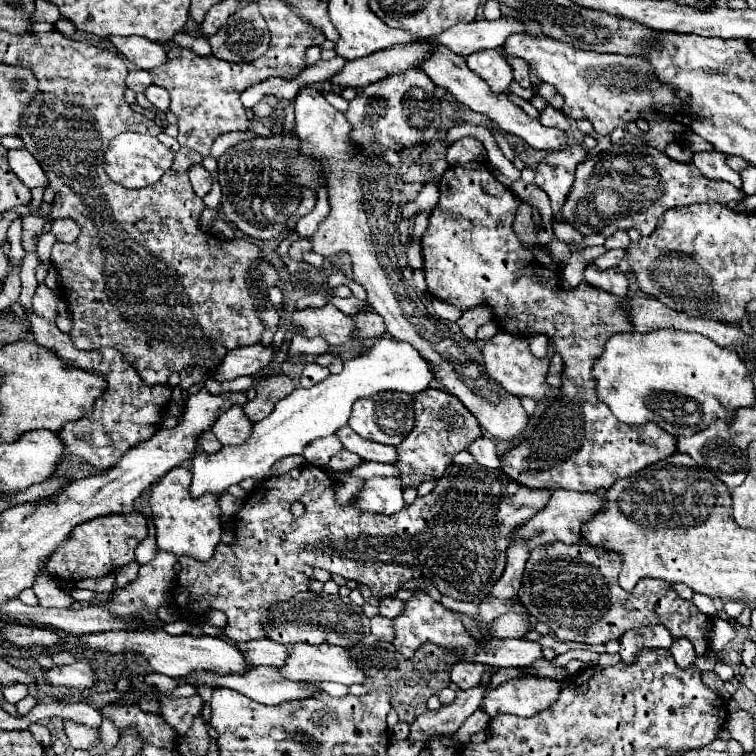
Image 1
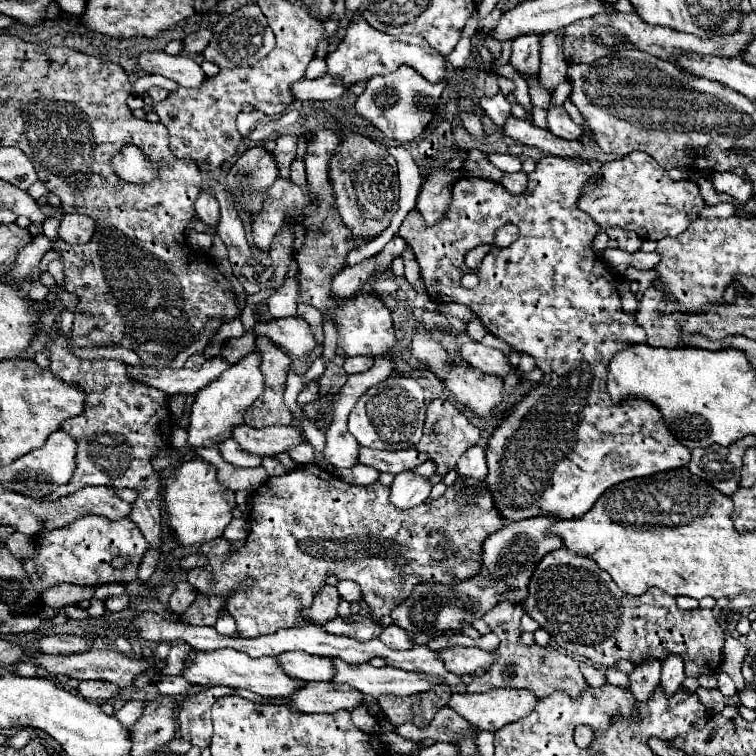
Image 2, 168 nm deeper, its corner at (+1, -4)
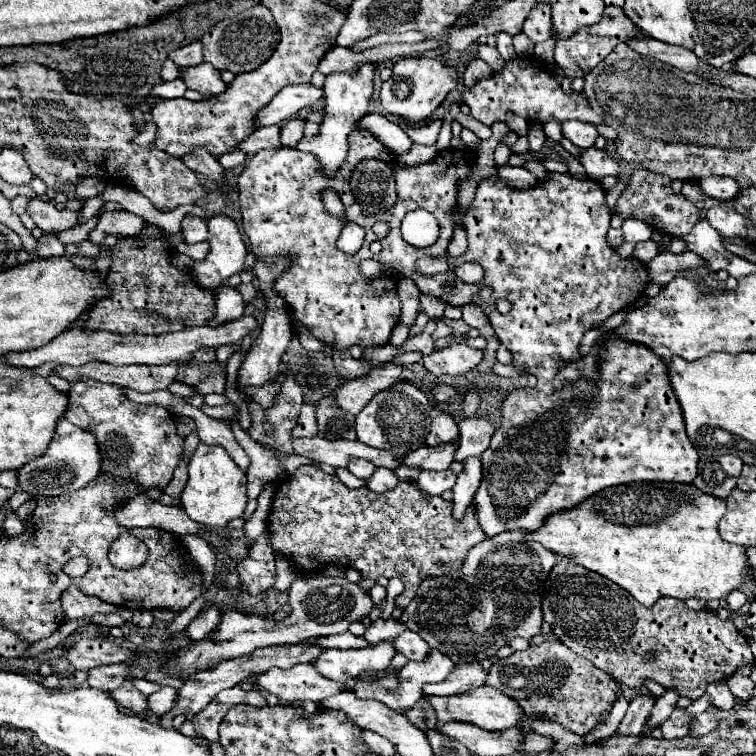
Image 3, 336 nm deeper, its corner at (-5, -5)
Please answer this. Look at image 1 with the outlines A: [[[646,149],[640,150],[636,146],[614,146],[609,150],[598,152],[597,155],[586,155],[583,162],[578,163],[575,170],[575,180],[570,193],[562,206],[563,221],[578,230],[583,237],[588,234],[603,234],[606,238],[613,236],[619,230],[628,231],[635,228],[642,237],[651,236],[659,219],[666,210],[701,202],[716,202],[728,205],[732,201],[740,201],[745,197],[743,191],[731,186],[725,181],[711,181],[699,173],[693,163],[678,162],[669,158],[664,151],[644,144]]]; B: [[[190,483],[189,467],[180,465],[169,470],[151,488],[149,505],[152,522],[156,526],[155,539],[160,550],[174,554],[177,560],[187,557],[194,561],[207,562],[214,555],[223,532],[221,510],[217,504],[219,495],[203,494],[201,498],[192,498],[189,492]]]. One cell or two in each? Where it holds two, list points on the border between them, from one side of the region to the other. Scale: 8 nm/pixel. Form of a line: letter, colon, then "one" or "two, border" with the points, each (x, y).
A: one
B: one

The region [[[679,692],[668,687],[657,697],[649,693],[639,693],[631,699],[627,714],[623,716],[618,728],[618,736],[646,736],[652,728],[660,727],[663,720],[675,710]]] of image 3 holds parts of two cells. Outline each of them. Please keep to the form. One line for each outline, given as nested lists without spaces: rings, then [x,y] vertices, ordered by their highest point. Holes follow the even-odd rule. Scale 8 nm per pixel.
[[[668,687],[661,697],[656,698],[654,711],[651,711],[650,718],[647,720],[646,728],[643,730],[642,736],[646,736],[652,728],[660,727],[663,720],[670,717],[671,712],[675,710],[679,696],[679,692],[675,687]]]
[[[639,693],[631,699],[627,714],[623,716],[618,728],[618,736],[642,736],[651,711],[654,711],[656,696]]]

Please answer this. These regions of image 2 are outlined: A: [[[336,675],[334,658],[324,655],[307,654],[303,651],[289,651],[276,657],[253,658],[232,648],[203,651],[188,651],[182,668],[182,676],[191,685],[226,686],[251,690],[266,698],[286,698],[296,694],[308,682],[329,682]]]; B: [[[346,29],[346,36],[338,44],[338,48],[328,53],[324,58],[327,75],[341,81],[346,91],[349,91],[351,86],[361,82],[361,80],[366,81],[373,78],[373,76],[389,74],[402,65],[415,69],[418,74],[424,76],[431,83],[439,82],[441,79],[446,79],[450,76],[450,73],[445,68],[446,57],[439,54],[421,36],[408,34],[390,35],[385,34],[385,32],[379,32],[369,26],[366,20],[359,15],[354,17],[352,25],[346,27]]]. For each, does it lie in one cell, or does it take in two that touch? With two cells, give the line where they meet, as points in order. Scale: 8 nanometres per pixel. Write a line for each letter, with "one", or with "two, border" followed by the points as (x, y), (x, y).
A: two, border (276, 657), (281, 667), (290, 676), (300, 678), (306, 682)
B: one

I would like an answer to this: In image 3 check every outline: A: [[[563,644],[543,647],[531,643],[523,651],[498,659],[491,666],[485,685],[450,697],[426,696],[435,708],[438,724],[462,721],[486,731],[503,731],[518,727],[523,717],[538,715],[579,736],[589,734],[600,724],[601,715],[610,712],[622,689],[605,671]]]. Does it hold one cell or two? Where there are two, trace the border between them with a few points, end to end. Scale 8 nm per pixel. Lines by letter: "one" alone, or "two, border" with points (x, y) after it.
A: two, border (486, 684), (495, 686), (516, 698), (522, 704), (526, 715)

